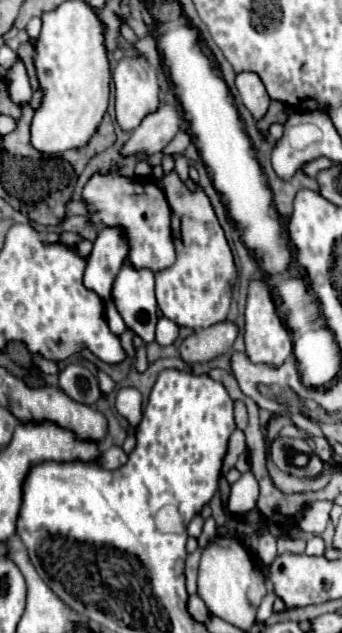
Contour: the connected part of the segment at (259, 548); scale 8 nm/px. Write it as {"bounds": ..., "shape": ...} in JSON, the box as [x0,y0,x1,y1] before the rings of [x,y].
{"bounds":[256,534,276,564],"shape":[[[262,534],[256,542],[256,554],[262,564],[270,564],[276,558],[276,538],[272,534]]]}

